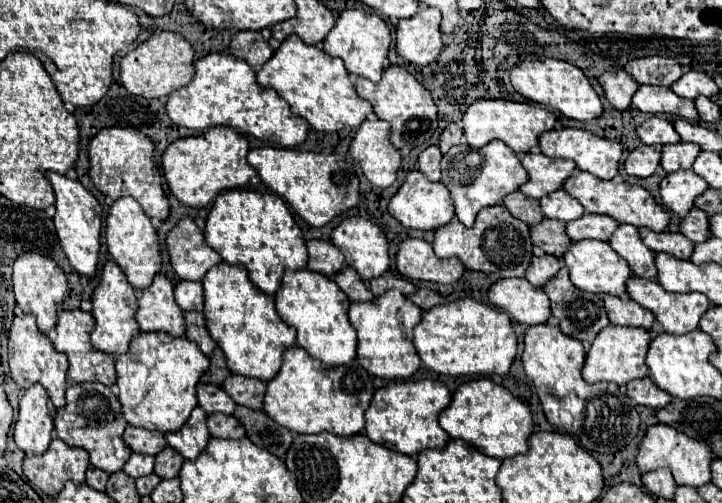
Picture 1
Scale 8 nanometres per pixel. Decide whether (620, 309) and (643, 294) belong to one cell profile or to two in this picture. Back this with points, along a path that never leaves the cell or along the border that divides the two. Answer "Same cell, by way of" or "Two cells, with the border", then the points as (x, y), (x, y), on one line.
Two cells, with the border (628, 296), (632, 300), (634, 300), (634, 302), (640, 304), (640, 306), (643, 306), (644, 308), (650, 310), (650, 312), (653, 312), (657, 321)

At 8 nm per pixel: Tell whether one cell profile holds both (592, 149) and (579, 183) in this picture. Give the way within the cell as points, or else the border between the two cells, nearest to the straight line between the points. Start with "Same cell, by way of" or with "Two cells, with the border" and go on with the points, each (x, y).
Two cells, with the border (578, 170), (593, 174), (594, 176), (601, 178), (602, 180), (613, 180)

